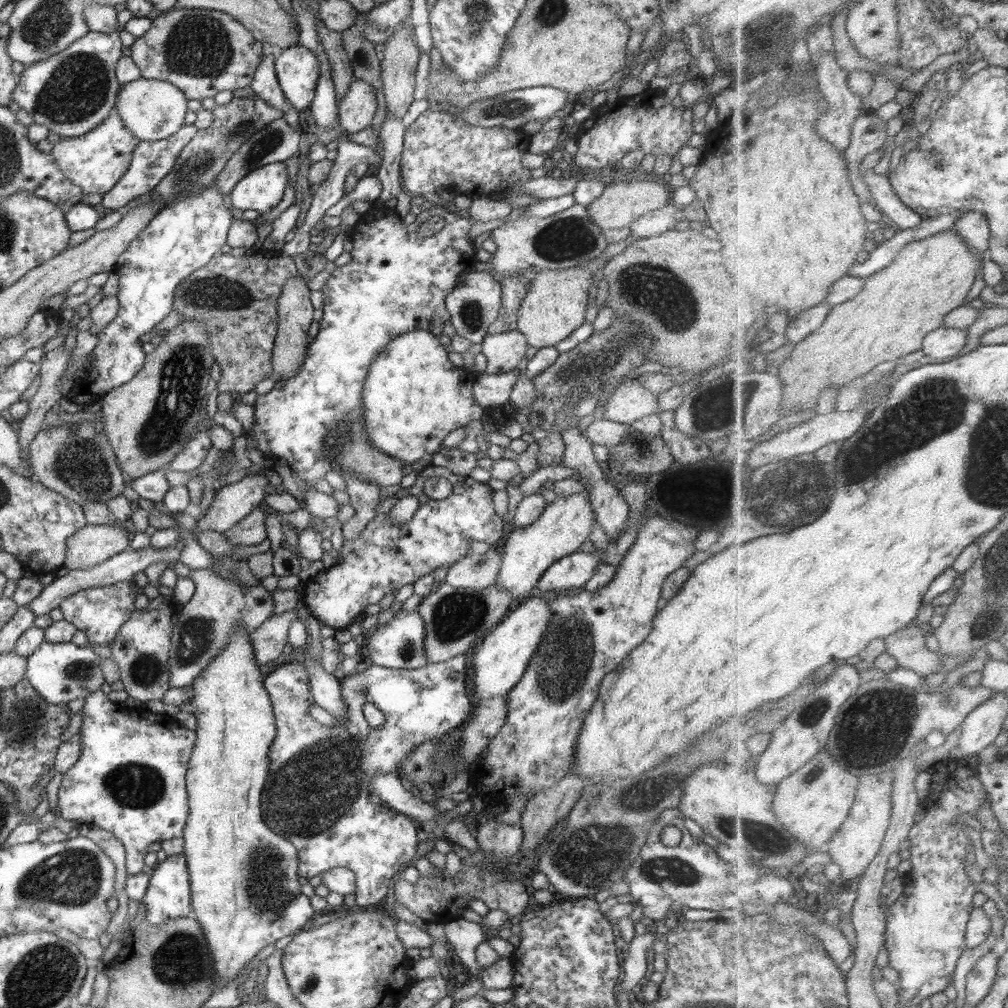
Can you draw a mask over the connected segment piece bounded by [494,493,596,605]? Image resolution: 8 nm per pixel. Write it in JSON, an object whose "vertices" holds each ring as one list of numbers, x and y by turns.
{"vertices":[[584,493,556,497,544,507,534,523,516,527,508,534,506,542,498,545,502,552,502,565,494,586,508,590,515,605,519,604,535,592,538,580,554,562,570,554,583,552,580,546,590,536,595,521,592,503]]}

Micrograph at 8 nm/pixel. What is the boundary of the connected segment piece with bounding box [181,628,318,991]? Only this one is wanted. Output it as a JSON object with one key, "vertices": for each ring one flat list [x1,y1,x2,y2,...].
{"vertices":[[235,628,227,636,220,653,191,684,193,700,190,704,194,706,198,726,186,771,189,815,181,838,189,874,193,916,204,930,214,962,214,991,234,980,260,950,284,936,304,930,318,915,310,903,310,897,300,891,298,849,275,834,262,819,260,800,268,778,268,752,276,736,276,719,263,683,265,673,260,671,260,665,256,663,251,633,245,628]]}

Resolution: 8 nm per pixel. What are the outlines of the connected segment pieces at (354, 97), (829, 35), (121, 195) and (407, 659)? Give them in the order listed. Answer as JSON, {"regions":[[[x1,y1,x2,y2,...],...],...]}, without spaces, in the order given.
{"regions":[[[355,80,339,101,339,122,350,135,371,125,377,110,375,89,364,80]],[[829,21,822,23,812,31,812,34,808,39,815,66,818,68,817,78,820,90,829,103,829,112,823,114,821,117,818,133,821,134,822,138,832,142,837,148,846,152,852,145,856,122,861,115,865,114,865,98,863,98,862,95,858,95,853,90,849,84,851,72,844,70,840,65,840,62,838,62,838,56,836,56,836,42,834,42,834,28,832,28,832,24]],[[185,125,179,132,172,134,169,138,164,140,155,142,141,141,134,150,126,174,122,175,122,178,120,178,112,190,104,194,99,208,102,211,118,211,119,208,127,205,130,200,134,200,134,198,138,198,138,196,142,196,142,194,154,190,162,178,170,174,170,170,174,168,178,156,192,141,192,138,196,136,197,130,198,128,195,125]],[[416,609,396,613,392,622,384,624,383,627,376,627,367,636,370,640,366,646,368,650,366,657,371,664,391,669,419,669,428,664,426,649,424,649,425,623]]]}

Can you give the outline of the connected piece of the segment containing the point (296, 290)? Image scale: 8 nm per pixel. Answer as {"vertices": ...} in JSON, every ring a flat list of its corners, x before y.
{"vertices":[[298,275,290,278,284,286,277,300,278,328,275,336,275,345,271,357,273,376,276,381,282,378,292,378,298,374,298,368,304,365,307,358,308,346,313,341,308,335,308,328,314,322,314,307,310,303,311,290,308,288,308,280]]}

